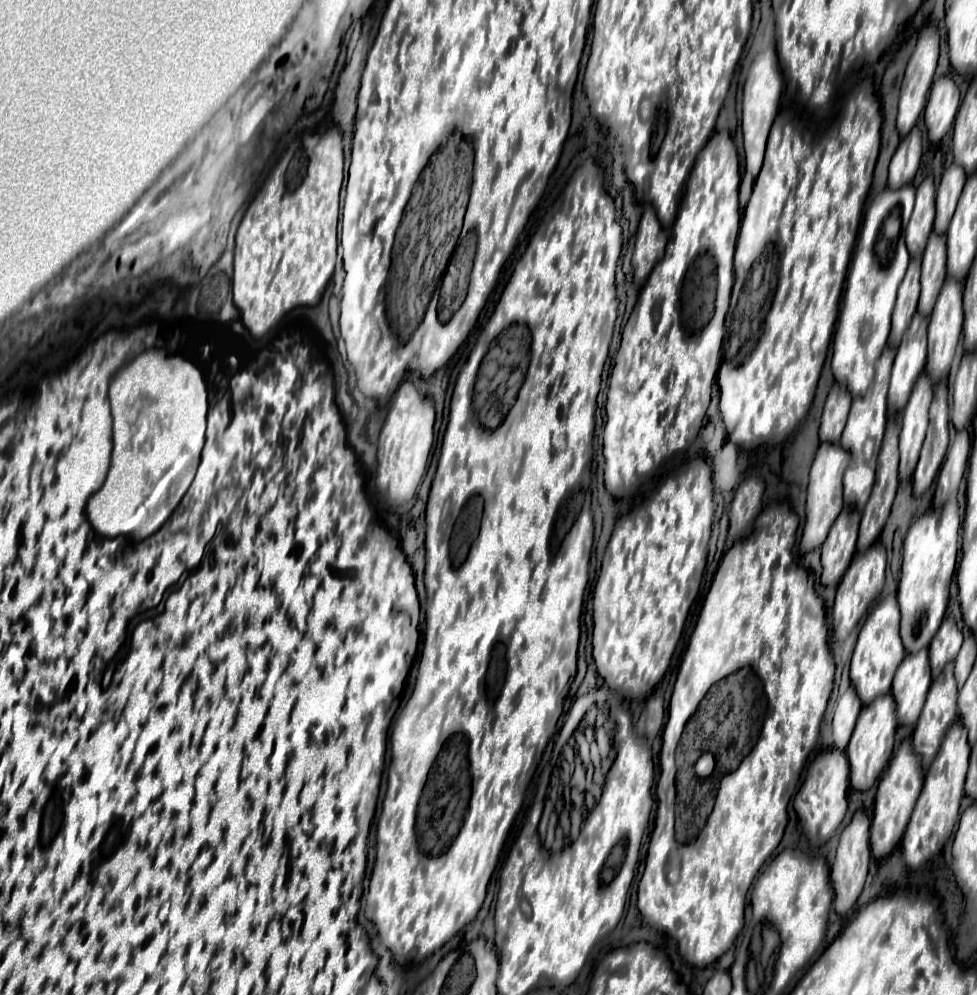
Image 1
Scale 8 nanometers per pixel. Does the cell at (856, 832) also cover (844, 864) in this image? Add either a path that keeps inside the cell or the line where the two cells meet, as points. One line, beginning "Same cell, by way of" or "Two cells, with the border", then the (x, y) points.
Same cell, by way of (850, 860)

